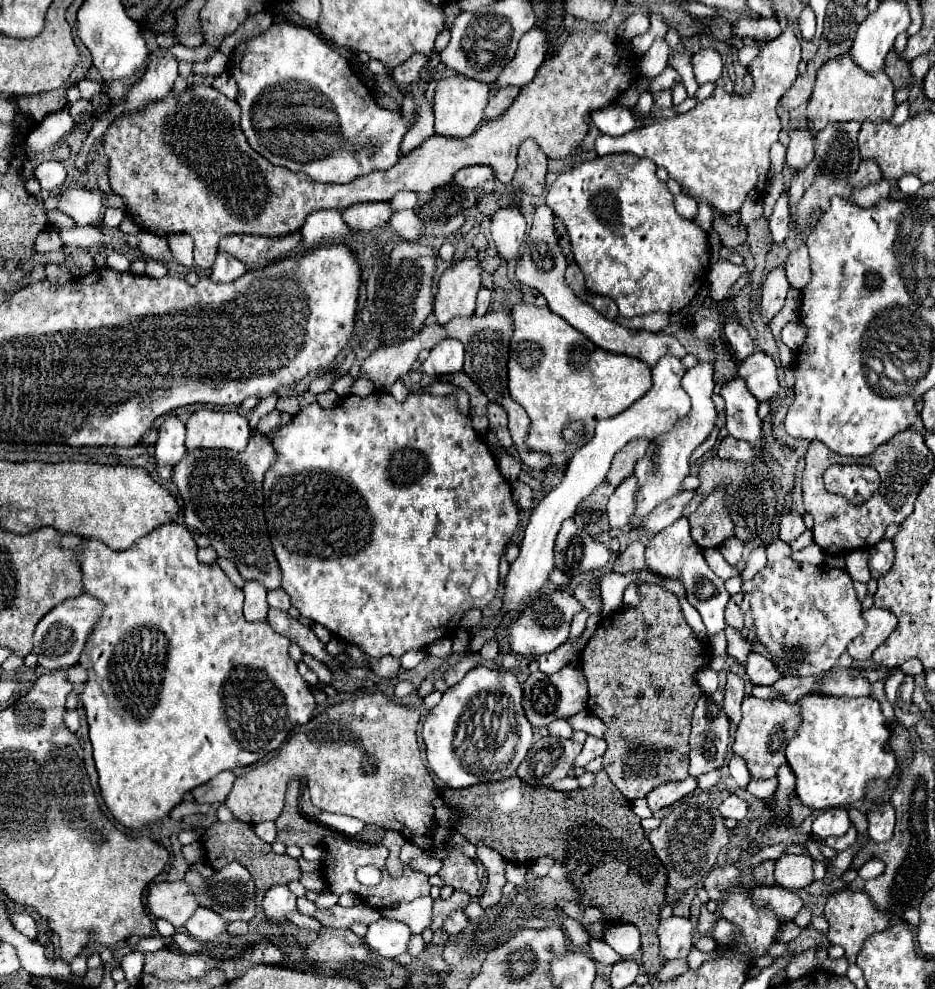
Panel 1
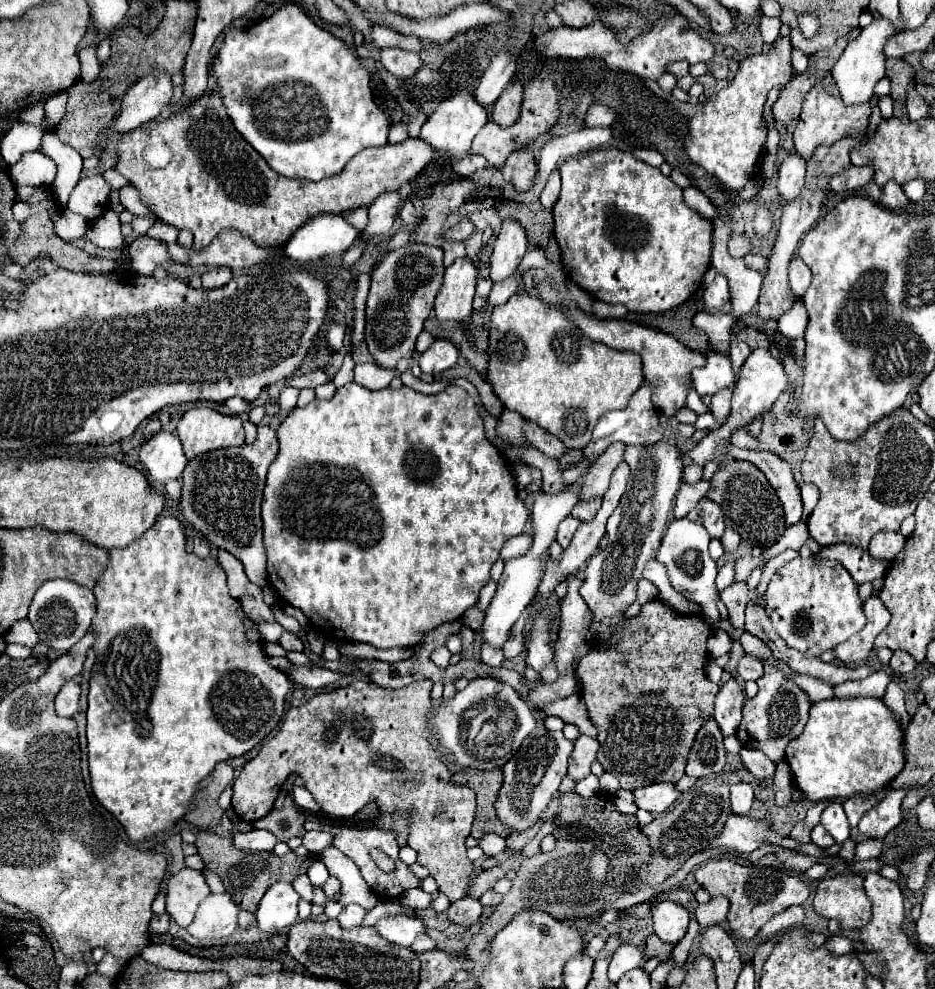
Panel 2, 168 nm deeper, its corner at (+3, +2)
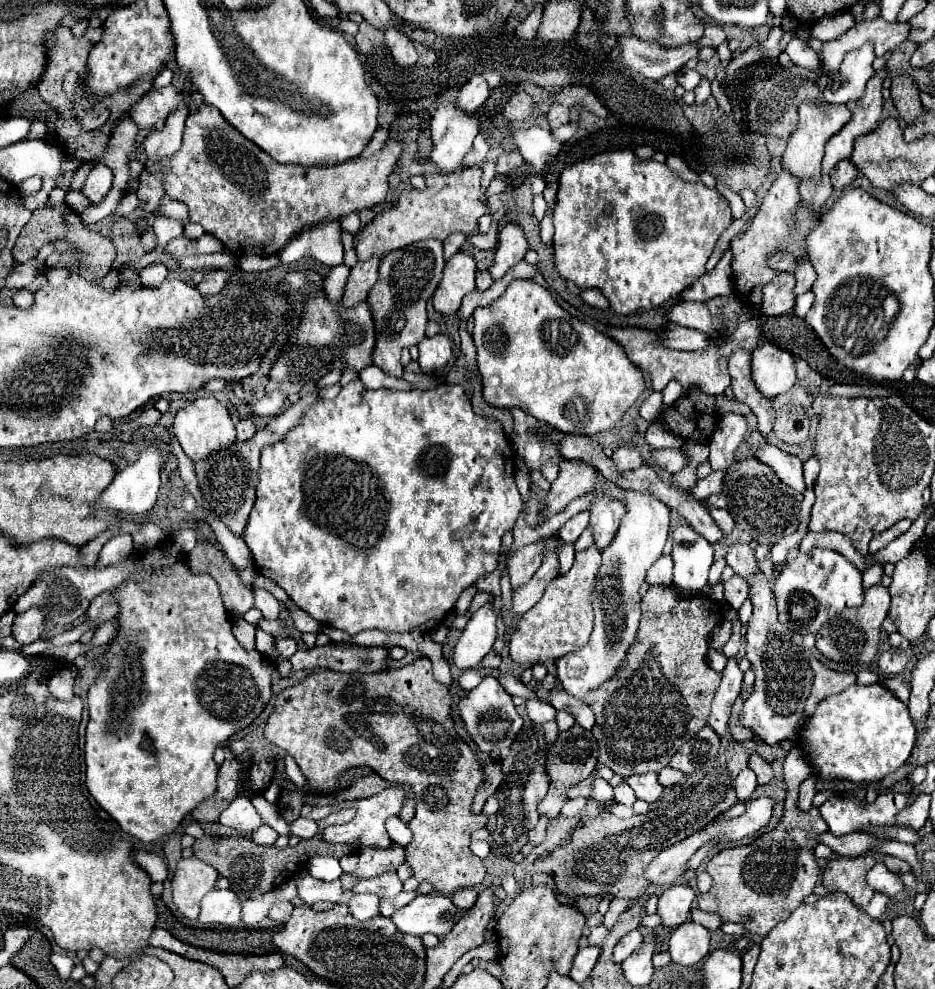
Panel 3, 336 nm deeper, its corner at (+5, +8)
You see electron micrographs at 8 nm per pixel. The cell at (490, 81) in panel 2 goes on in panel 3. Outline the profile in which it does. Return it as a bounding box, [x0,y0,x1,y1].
[456,75,490,111]

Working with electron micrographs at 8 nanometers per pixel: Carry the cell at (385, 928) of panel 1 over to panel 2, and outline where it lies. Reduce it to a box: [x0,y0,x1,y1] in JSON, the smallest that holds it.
[376,915,426,947]

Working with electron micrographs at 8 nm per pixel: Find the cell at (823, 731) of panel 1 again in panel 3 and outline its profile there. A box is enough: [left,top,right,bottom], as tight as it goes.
[800,685,916,785]

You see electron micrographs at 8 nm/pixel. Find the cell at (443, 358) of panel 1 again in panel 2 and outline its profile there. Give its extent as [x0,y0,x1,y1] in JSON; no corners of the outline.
[420,339,458,375]

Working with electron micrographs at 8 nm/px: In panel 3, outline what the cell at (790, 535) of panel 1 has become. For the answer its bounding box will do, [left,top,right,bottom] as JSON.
[754,443,806,493]

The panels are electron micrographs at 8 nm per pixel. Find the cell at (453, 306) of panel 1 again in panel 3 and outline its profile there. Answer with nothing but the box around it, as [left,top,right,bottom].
[432,251,476,315]

